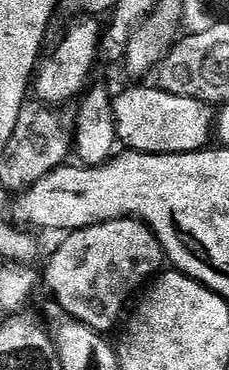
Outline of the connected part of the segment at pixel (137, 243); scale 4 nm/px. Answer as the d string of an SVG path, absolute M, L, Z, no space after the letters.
M139 219L106 221L61 239L60 248L42 271L43 282L48 282L57 305L68 314L65 316L101 333L115 329L120 314L129 310L128 302L137 298L136 291L143 292L166 267L160 238Z

